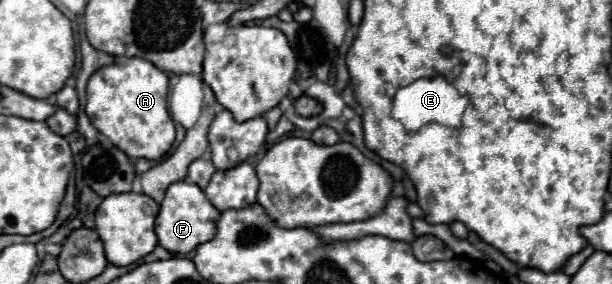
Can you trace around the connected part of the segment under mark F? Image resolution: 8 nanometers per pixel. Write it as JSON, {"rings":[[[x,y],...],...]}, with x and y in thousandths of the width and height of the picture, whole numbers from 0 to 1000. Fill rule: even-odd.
{"rings":[[[296,634],[273,662],[273,683],[263,711],[260,761],[253,775],[253,824],[260,838],[260,859],[270,880],[276,880],[279,894],[309,894],[325,859],[345,845],[351,831],[358,761],[361,754],[355,746],[355,732],[348,732],[348,718],[342,718],[342,704],[335,697],[335,676],[322,648]]]}

